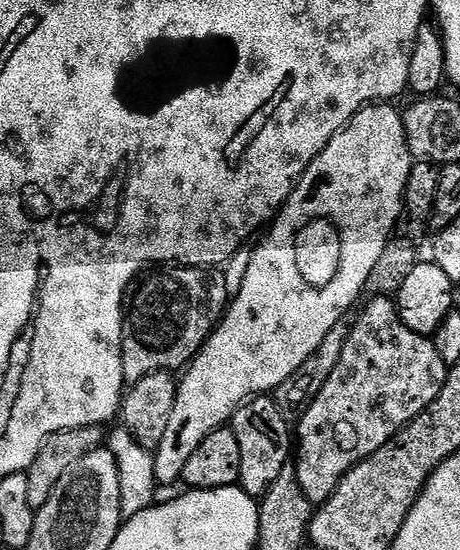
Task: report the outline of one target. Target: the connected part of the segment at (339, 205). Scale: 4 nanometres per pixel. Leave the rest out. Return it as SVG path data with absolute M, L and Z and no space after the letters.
M374 104L365 107L358 114L354 114L349 125L340 130L329 141L327 148L323 148L321 155L306 168L303 176L289 194L289 199L285 201L285 205L281 207L268 227L268 230L270 229L269 235L261 243L256 243L251 256L251 264L247 264L247 276L243 276L239 292L232 295L231 301L222 313L213 333L209 335L209 339L205 341L200 352L193 357L193 361L188 366L184 367L183 373L180 375L177 395L173 397L173 406L169 409L169 419L167 420L167 428L163 432L163 440L153 454L153 471L162 487L169 486L172 482L175 484L181 482L183 464L187 464L187 459L195 453L195 448L199 448L199 444L203 444L203 440L207 440L207 436L211 436L211 432L222 429L240 406L244 406L246 402L258 396L265 396L277 390L279 384L283 384L283 380L287 380L287 376L291 376L295 372L295 368L299 368L299 364L303 364L303 360L307 360L307 356L311 356L317 351L319 344L323 344L327 332L331 332L331 328L335 328L335 324L343 321L346 317L344 314L356 304L357 297L363 294L367 280L371 276L376 262L379 261L379 256L383 256L386 246L390 245L392 238L389 237L393 234L393 225L396 222L398 225L399 219L402 217L401 201L405 198L405 185L411 165L408 144L405 142L402 115L397 110L393 111L391 107L392 105L389 104Z

